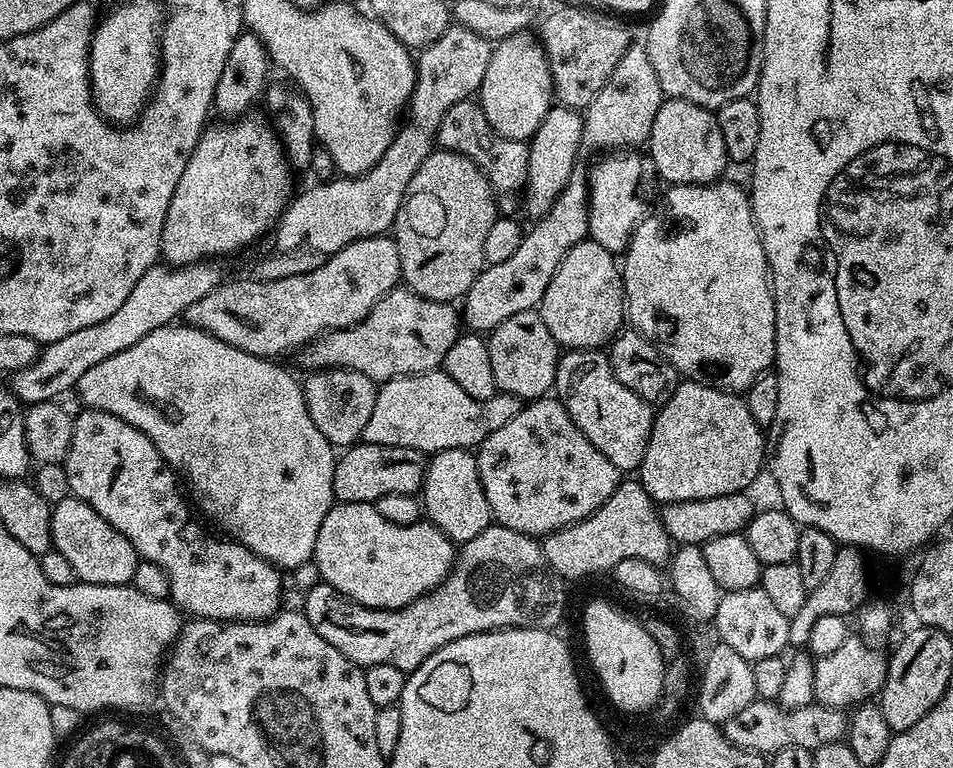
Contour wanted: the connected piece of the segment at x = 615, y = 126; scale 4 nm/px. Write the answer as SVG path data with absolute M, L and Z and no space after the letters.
M633 44L626 54L622 54L622 62L614 66L614 74L610 74L606 86L602 86L602 90L598 90L595 98L583 109L583 151L636 150L647 145L654 116L665 99L658 74L654 74L654 66L650 66L647 47Z

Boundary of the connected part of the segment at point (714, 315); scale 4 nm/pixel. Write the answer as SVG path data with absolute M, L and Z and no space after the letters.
M724 183L673 184L664 197L659 197L660 205L658 200L655 207L641 220L622 256L624 303L631 327L652 341L662 355L676 367L681 377L708 384L711 388L721 388L724 392L744 394L752 383L773 367L776 359L776 298L772 294L768 259L764 253L764 244L760 241L760 227L757 226L752 213L749 193L745 189L743 192L736 184Z

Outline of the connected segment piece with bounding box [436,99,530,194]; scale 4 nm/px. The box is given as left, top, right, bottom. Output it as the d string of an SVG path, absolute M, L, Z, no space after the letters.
M475 99L463 100L446 110L446 118L442 118L442 126L436 132L436 144L445 152L457 152L470 158L484 171L484 177L492 183L492 191L497 194L516 192L529 183L528 144L498 134Z

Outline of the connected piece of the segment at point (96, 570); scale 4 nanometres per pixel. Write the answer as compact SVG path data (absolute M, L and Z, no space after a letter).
M74 495L62 498L52 504L50 530L52 548L64 555L70 561L70 566L74 566L77 581L106 586L131 585L138 563L134 546L130 546L128 539L118 534L118 530L114 530L114 526L110 526L110 522L106 522L98 510L94 510L94 506L82 502Z

